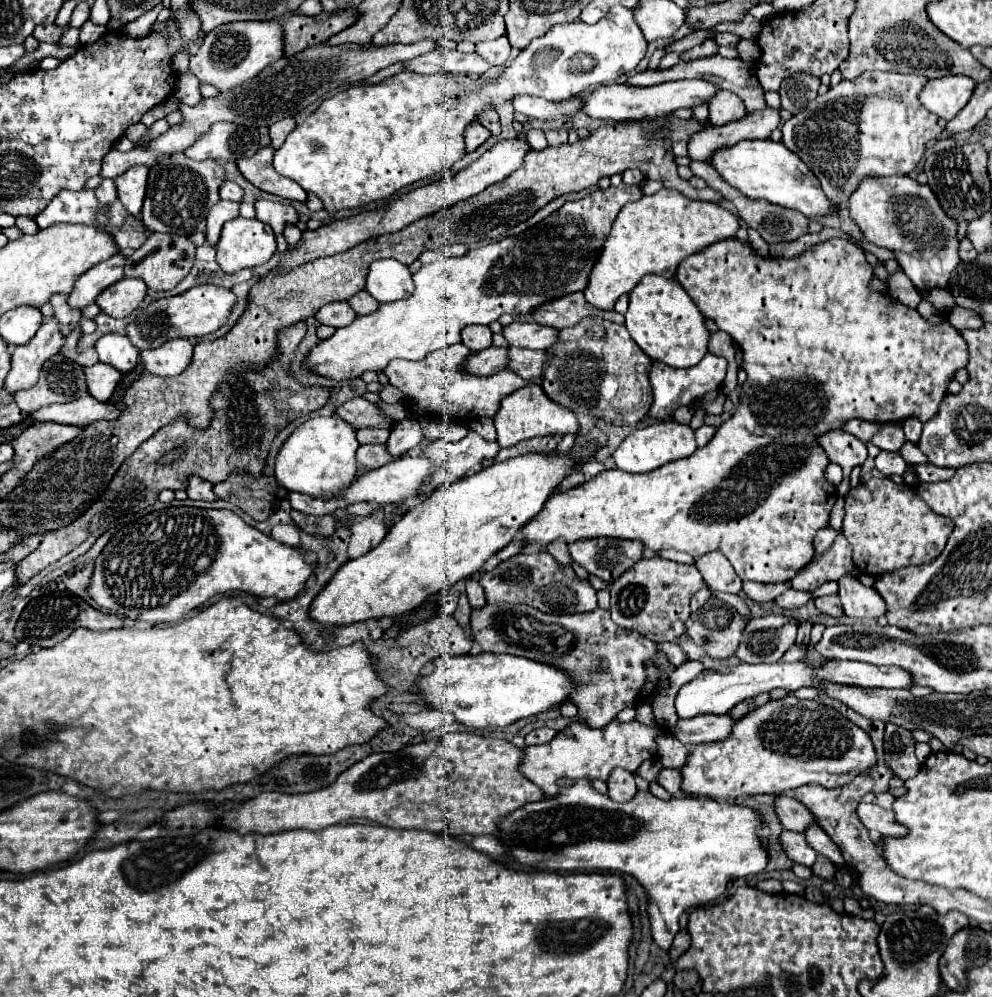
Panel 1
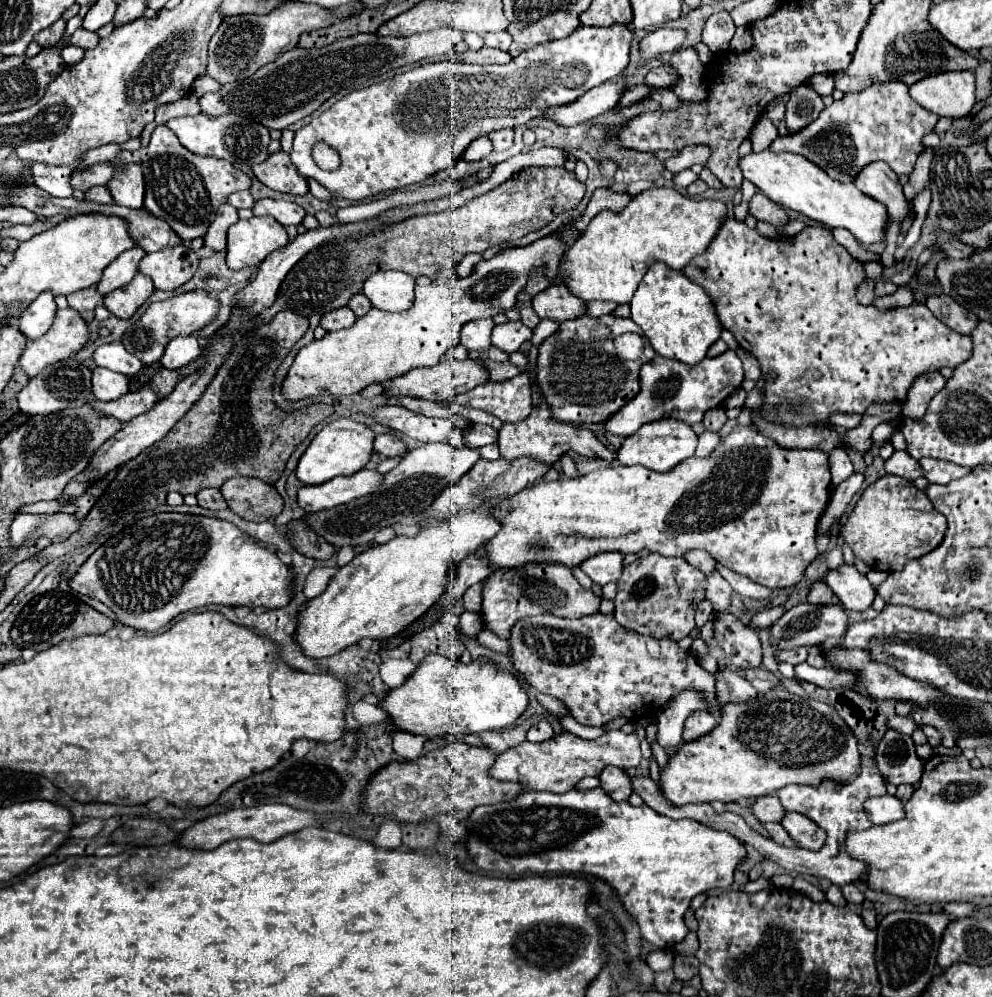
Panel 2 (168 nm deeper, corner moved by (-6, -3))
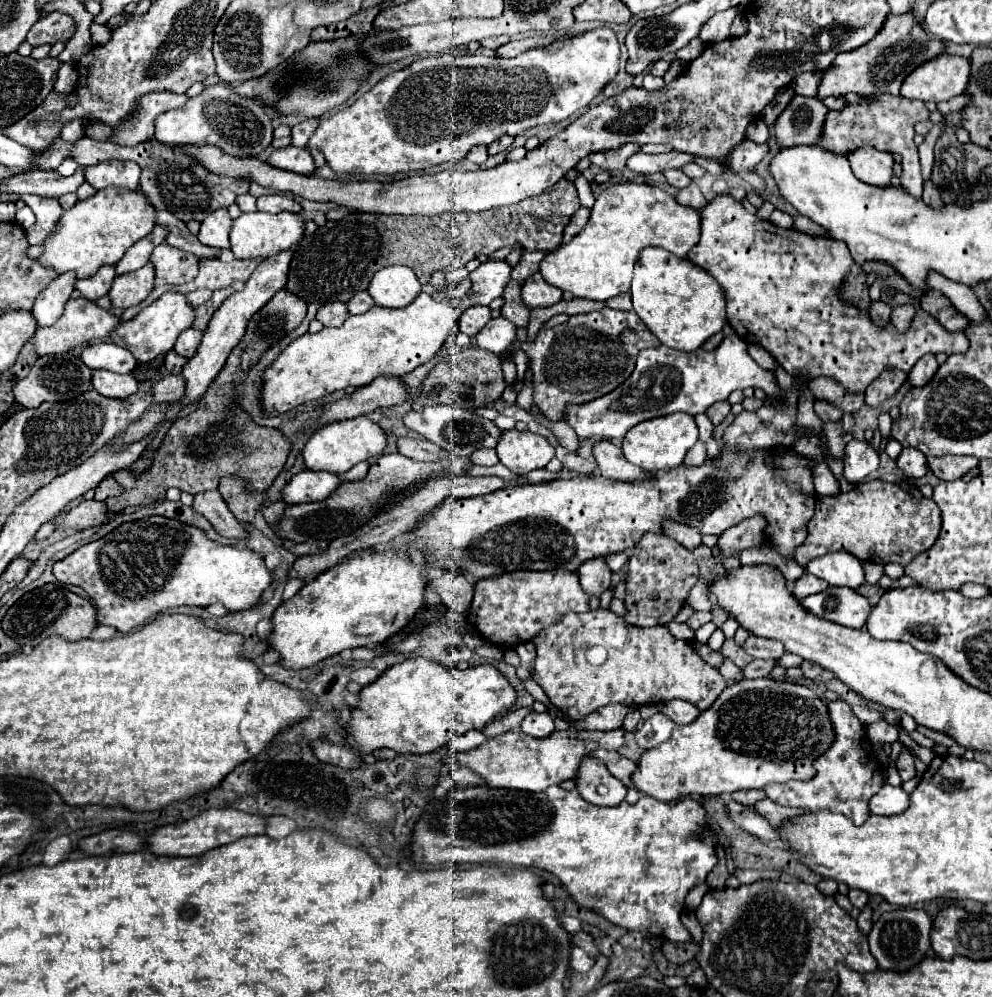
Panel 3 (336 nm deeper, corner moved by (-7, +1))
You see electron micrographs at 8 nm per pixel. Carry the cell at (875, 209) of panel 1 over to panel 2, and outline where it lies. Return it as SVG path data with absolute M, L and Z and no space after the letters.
M872 162L864 166L854 184L860 192L886 206L890 222L904 222L906 218L916 216L902 192L898 176L890 170L890 166L886 166L886 162Z

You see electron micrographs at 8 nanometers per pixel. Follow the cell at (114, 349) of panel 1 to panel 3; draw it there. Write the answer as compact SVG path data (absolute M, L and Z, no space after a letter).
M111 342L87 346L81 352L81 360L91 370L109 370L115 374L129 374L129 372L133 372L133 368L137 364L129 350L125 350L117 344L111 344Z

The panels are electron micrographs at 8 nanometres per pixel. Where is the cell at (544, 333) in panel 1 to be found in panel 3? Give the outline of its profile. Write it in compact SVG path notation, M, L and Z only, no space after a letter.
M503 316L493 318L479 330L479 334L475 336L475 344L489 352L501 354L509 346L509 342L513 342L513 338L517 336L515 330L517 330L515 324L505 320Z

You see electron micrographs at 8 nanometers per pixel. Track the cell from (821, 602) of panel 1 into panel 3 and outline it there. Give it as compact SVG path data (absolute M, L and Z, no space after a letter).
M805 572L799 580L795 580L795 584L793 584L793 594L801 600L801 598L807 598L809 594L817 594L817 592L823 592L823 590L827 590L827 588L829 588L829 584L825 584L821 578Z

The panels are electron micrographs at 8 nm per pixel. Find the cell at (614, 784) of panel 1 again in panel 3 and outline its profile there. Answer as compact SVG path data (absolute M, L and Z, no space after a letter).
M585 758L581 770L577 770L575 782L581 798L597 806L617 806L627 794L623 782L613 778L599 758Z

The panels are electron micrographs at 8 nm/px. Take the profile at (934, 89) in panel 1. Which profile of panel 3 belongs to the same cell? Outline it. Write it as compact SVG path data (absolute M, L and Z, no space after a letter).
M943 52L939 54L939 58L917 66L917 70L913 70L909 78L905 78L901 86L901 96L923 102L941 102L963 94L967 82L969 60Z

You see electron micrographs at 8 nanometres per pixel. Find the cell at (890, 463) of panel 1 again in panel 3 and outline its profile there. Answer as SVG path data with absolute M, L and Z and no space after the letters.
M903 448L897 458L897 466L907 478L921 478L929 470L925 454L921 454L921 450L917 448Z

